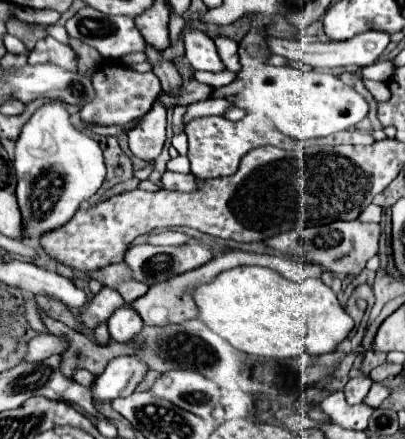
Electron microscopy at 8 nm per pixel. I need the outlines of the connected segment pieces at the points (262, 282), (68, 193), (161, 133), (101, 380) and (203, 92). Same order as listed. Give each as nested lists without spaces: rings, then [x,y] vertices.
[[[238,266],[222,272],[210,284],[200,284],[194,292],[194,300],[200,310],[200,320],[218,336],[228,340],[234,348],[264,358],[296,358],[302,354],[328,354],[336,352],[340,342],[348,338],[354,328],[354,320],[342,310],[336,294],[318,278],[294,281],[284,278],[280,272],[264,266]]]
[[[62,98],[40,106],[24,124],[22,134],[16,140],[16,196],[24,222],[24,236],[32,242],[36,242],[42,232],[66,224],[80,202],[90,198],[102,186],[106,176],[102,148],[92,136],[72,124],[66,106],[68,104]]]
[[[156,100],[152,110],[144,114],[136,126],[128,130],[128,142],[134,156],[142,160],[154,160],[166,140],[166,106]]]
[[[120,356],[120,358],[110,360],[104,372],[98,374],[90,386],[92,398],[104,402],[104,400],[114,400],[122,396],[124,390],[128,388],[128,382],[134,376],[138,376],[138,384],[140,384],[146,370],[148,370],[146,364],[132,356]]]
[[[190,80],[190,82],[184,82],[184,88],[182,88],[182,94],[178,98],[172,98],[168,96],[166,92],[162,92],[162,102],[166,106],[176,106],[176,104],[192,104],[192,102],[200,102],[200,100],[208,100],[212,98],[214,94],[214,88],[206,86],[206,84],[200,84],[198,80]]]

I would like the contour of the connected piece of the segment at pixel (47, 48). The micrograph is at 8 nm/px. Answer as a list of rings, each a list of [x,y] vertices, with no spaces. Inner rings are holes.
[[[46,36],[36,42],[34,50],[28,54],[28,64],[56,64],[64,70],[76,72],[78,70],[78,56],[68,44],[62,44],[54,40],[52,36]]]

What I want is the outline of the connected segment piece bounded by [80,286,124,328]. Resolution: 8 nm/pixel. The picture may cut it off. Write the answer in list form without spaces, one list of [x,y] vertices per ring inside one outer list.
[[[104,286],[104,288],[90,300],[90,304],[88,304],[86,312],[80,316],[80,320],[82,320],[82,324],[84,324],[86,328],[96,328],[100,322],[106,322],[106,320],[112,316],[112,312],[114,312],[116,308],[120,308],[122,304],[124,304],[122,296],[110,296],[110,288]]]

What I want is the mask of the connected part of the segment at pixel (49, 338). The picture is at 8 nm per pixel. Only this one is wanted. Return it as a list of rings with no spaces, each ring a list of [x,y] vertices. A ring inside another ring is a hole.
[[[46,334],[46,336],[34,336],[32,340],[28,340],[28,348],[26,348],[26,356],[24,356],[24,362],[38,362],[38,360],[44,360],[52,354],[60,354],[62,350],[66,350],[66,342],[52,336],[52,334]]]

